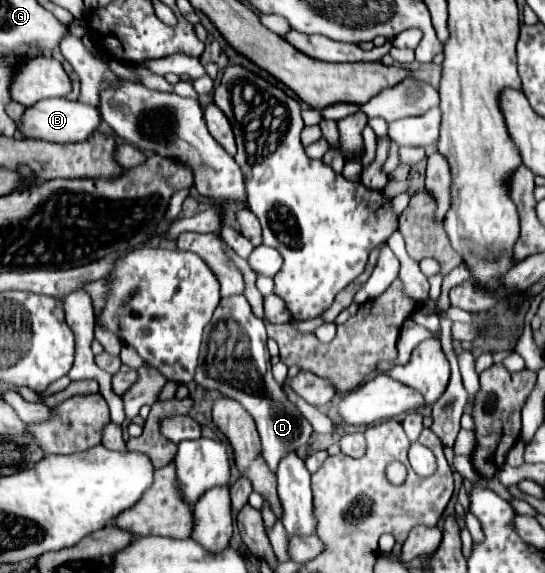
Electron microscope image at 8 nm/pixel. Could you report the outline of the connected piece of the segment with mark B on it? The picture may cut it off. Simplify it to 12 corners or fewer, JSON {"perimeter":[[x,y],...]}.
{"perimeter":[[44,99],[26,109],[20,131],[52,143],[94,135],[98,107]]}

